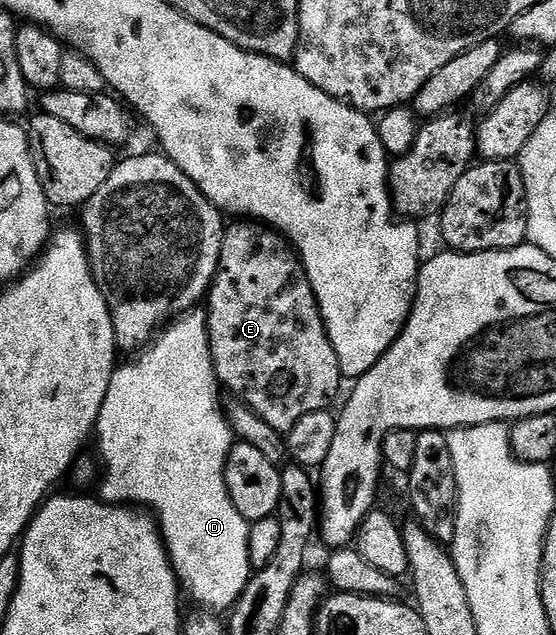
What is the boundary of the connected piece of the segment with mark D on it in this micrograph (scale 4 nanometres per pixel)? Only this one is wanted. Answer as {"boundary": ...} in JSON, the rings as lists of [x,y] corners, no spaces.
{"boundary":[[[192,309],[186,315],[167,324],[154,336],[153,342],[144,347],[134,356],[132,363],[116,366],[113,377],[109,381],[109,393],[105,393],[105,405],[101,405],[99,419],[95,423],[94,438],[99,438],[99,455],[101,460],[101,478],[98,480],[98,494],[102,502],[116,505],[138,505],[153,513],[163,533],[163,545],[167,549],[167,556],[171,559],[171,567],[175,571],[175,577],[179,580],[180,588],[191,594],[191,599],[203,609],[210,609],[215,613],[223,613],[234,608],[235,602],[241,597],[241,593],[247,588],[251,580],[253,568],[249,561],[249,523],[237,513],[233,501],[229,497],[229,489],[225,485],[225,465],[233,446],[231,426],[227,423],[224,408],[219,407],[219,395],[221,396],[221,384],[215,378],[215,366],[211,360],[211,346],[207,336],[207,317],[202,310]]]}

